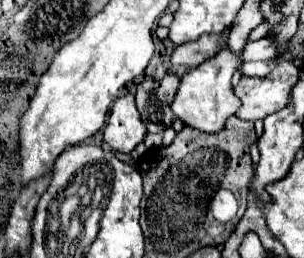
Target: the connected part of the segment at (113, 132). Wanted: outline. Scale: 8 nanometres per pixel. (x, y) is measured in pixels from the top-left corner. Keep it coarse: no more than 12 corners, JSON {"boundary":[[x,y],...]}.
{"boundary":[[134,95],[118,97],[104,127],[112,151],[144,141]]}

